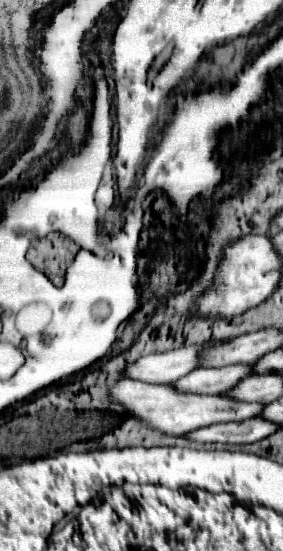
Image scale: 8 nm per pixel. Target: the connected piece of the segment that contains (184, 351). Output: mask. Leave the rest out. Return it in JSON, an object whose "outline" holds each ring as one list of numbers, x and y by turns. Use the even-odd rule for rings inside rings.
{"outline":[[183,346,183,348,175,348,169,352,161,352,161,354,141,356,133,364,127,364,121,376,149,382,149,384,169,384,173,380,179,380,187,372,195,370,193,348,197,346]]}

